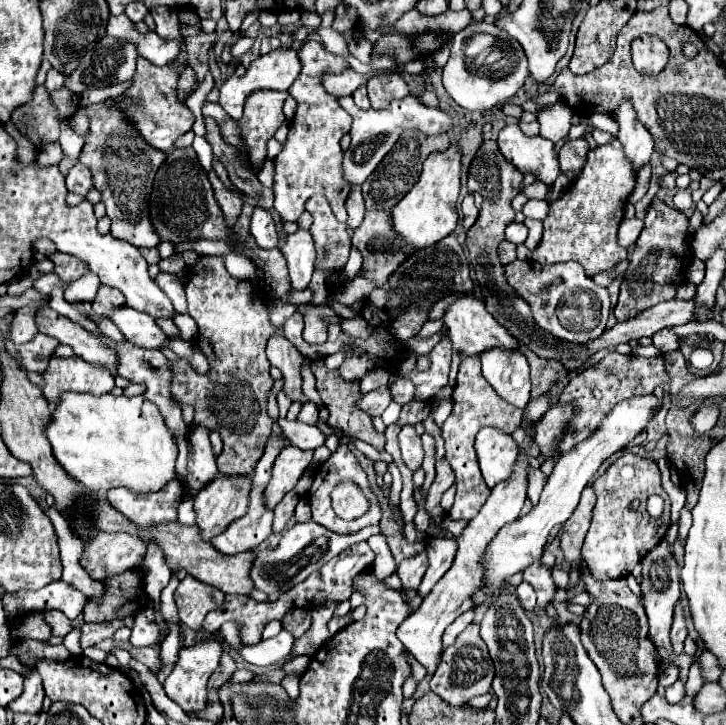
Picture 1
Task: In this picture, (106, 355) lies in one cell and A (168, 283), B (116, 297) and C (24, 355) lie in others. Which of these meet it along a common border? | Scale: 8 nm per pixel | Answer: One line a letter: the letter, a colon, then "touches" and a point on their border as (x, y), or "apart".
A: apart
B: apart
C: touches (49, 336)

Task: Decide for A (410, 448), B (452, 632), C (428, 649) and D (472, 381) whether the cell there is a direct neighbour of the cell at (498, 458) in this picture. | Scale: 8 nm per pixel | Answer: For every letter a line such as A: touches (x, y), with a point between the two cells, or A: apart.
A: apart
B: apart
C: touches (513, 469)
D: touches (476, 452)

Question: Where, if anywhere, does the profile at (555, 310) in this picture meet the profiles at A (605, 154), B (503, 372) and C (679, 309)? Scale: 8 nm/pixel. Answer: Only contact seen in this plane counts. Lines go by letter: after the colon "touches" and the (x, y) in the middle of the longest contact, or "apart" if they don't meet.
A: touches (565, 261)
B: apart
C: touches (594, 338)

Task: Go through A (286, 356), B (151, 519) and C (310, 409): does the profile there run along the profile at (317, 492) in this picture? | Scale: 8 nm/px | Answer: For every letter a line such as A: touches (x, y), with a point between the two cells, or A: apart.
A: apart
B: apart
C: apart

